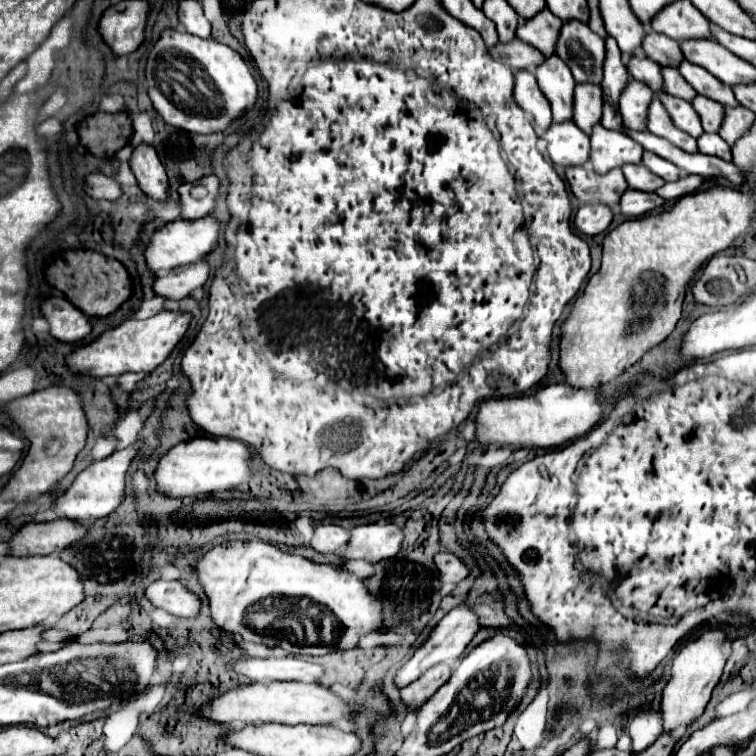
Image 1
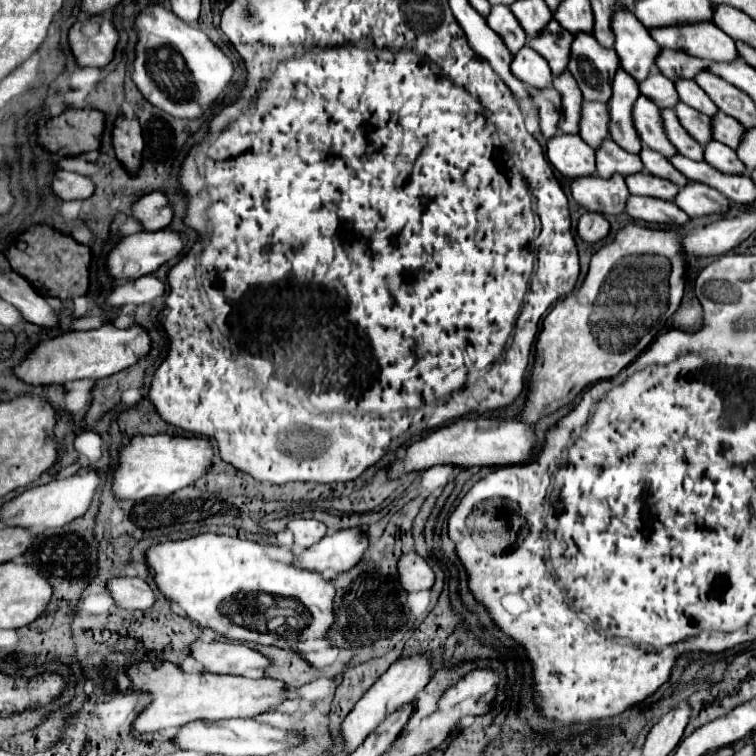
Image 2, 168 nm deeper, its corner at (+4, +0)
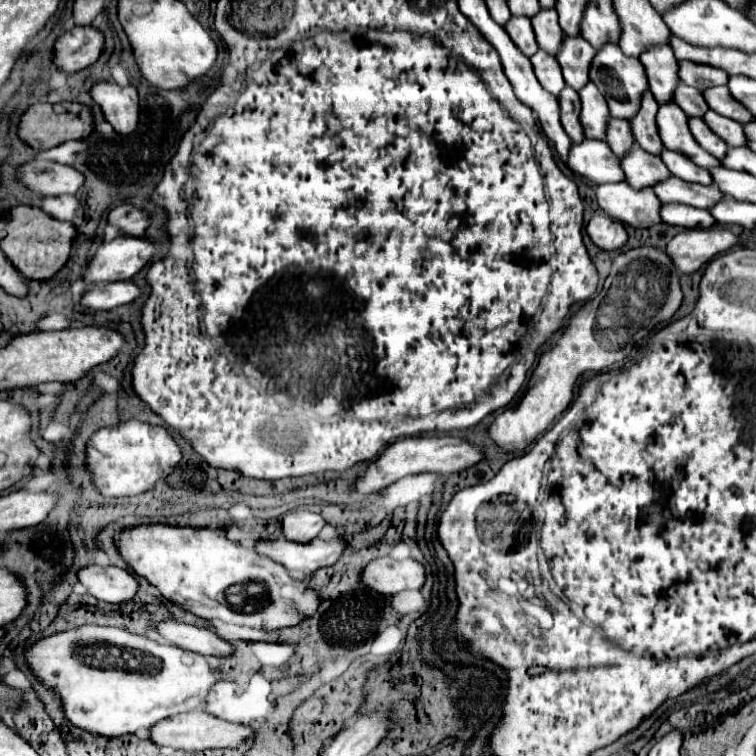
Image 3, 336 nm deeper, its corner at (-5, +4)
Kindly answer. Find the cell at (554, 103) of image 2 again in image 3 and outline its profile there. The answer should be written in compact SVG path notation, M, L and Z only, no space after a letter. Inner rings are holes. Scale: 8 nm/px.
M566 86L558 98L560 102L560 112L562 112L562 126L566 134L574 140L574 144L584 142L584 130L580 124L580 98L578 92L570 86Z

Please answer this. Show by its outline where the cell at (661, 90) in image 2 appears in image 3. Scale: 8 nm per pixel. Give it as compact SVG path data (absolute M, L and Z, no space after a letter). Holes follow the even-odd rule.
M680 84L678 90L676 90L676 96L674 96L674 102L688 114L688 116L698 116L702 118L706 112L708 112L708 104L702 96L700 90L694 90L692 86L686 86L686 84Z

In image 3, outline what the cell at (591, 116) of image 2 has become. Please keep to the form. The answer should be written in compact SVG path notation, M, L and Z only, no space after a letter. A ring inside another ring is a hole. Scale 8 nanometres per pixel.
M610 118L608 132L606 132L606 142L610 144L610 148L614 150L614 154L618 158L624 158L632 150L632 146L636 144L634 142L634 134L630 130L630 122L622 122L618 118Z

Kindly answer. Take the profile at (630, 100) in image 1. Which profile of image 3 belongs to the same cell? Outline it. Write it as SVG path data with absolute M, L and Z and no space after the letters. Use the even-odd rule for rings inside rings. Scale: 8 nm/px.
M676 104L660 106L656 120L658 120L660 138L668 150L686 154L694 164L702 168L720 166L718 158L714 158L710 152L702 150L698 142L694 142L694 136L690 134L690 128L688 128L688 116L684 114L682 108L678 108Z

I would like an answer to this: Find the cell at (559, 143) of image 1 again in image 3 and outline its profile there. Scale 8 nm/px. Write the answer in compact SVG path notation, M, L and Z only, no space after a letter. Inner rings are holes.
M584 140L582 144L574 144L568 156L568 166L572 172L582 174L596 184L626 180L620 158L610 150L610 146L606 146L606 142L600 140Z

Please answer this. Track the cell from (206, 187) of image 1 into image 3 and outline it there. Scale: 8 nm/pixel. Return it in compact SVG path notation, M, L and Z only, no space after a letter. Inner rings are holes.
M124 204L124 206L118 206L114 210L110 210L108 214L108 224L116 226L122 234L126 236L142 236L144 230L148 228L150 224L150 218L146 212L130 206L130 204Z

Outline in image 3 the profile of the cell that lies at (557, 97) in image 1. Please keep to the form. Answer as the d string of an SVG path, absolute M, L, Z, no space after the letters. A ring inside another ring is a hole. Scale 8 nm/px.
M588 82L584 86L584 90L580 92L580 100L582 100L580 122L584 126L586 138L606 140L606 126L608 126L608 118L610 118L606 98L598 92L598 88L592 82Z

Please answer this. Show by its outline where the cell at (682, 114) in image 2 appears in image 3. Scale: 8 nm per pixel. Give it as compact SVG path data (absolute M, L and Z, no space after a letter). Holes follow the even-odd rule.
M710 110L710 112L706 112L704 122L706 122L720 138L724 138L724 142L726 142L730 148L734 148L734 146L748 146L744 128L742 128L742 124L738 124L736 120L730 120L730 118L720 116L720 114L716 114L714 110Z

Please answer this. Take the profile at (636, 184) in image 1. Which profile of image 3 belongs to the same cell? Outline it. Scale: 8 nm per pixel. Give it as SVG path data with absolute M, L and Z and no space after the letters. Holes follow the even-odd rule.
M676 176L654 186L654 192L662 200L662 204L678 202L678 204L686 204L686 206L694 206L694 208L702 208L702 210L710 210L724 198L724 194L718 190L718 186L700 186L700 184L684 182Z

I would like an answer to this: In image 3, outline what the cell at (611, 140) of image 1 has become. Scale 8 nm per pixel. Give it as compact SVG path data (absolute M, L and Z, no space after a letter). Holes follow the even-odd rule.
M638 146L630 154L626 154L626 158L622 158L622 168L626 172L626 182L634 190L652 188L672 176L660 156L648 154Z

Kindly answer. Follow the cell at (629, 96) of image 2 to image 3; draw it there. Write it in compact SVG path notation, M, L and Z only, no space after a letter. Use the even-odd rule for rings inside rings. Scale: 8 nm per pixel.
M646 94L646 98L642 98L640 112L636 114L636 118L630 124L632 124L632 132L636 136L636 142L646 152L660 156L664 150L664 144L662 144L660 134L658 134L656 112L658 112L658 102L654 102L652 94Z

